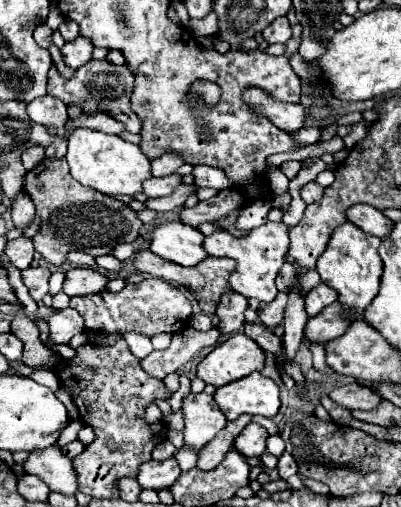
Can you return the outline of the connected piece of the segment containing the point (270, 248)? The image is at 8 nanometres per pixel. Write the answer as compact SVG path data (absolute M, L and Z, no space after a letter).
M266 222L260 228L254 228L246 238L234 238L228 232L212 232L204 238L204 250L208 256L226 256L236 260L236 268L228 278L228 284L234 292L246 298L258 298L260 302L272 300L272 292L276 292L276 274L286 262L288 252L288 226L282 222Z

